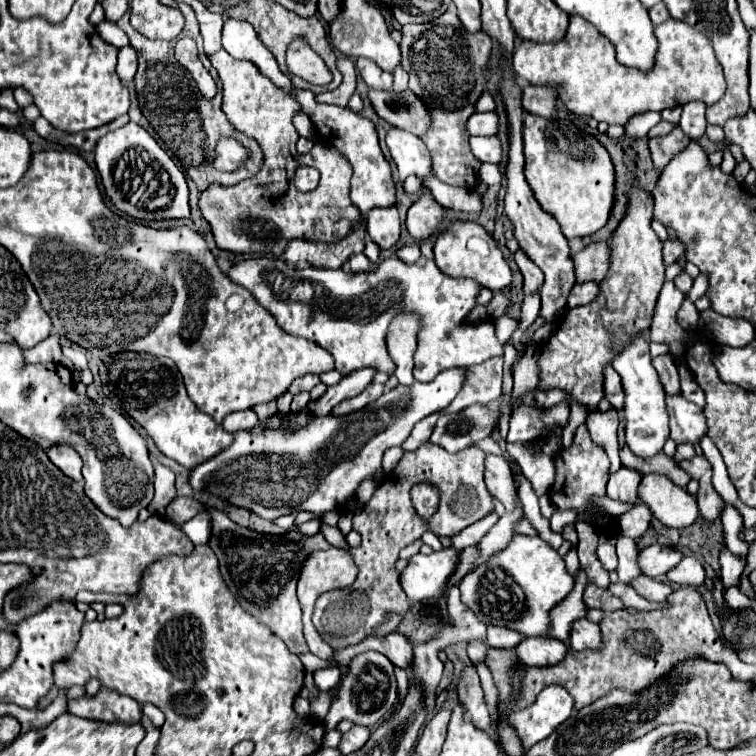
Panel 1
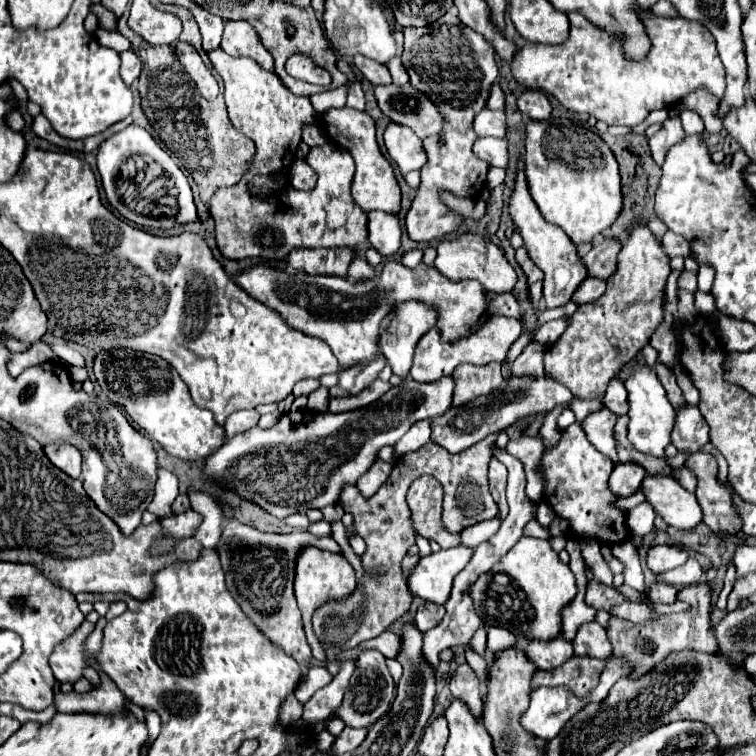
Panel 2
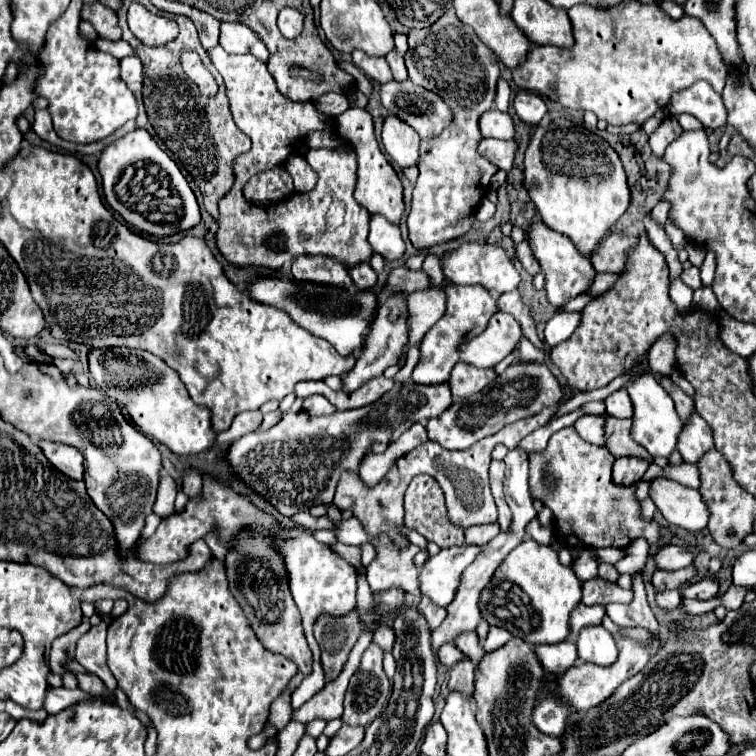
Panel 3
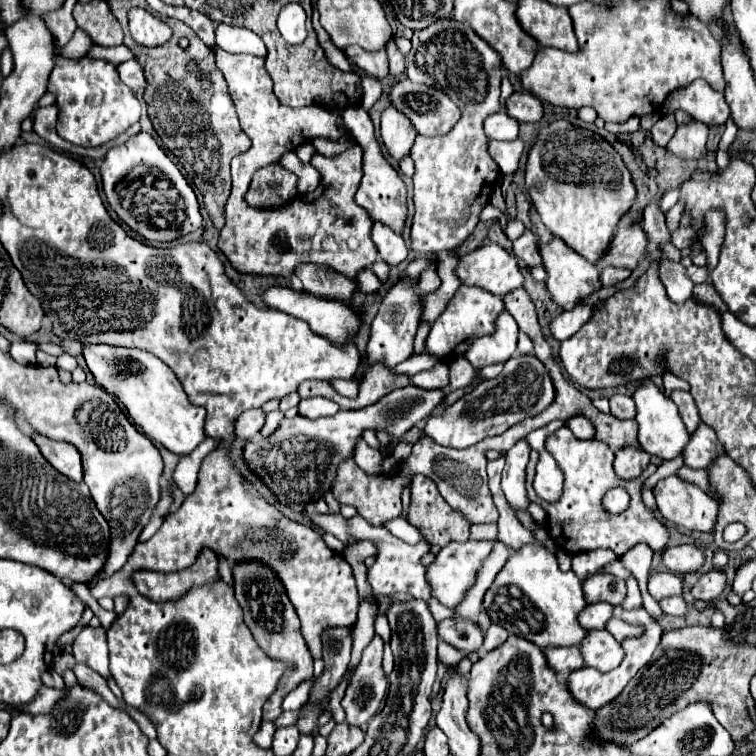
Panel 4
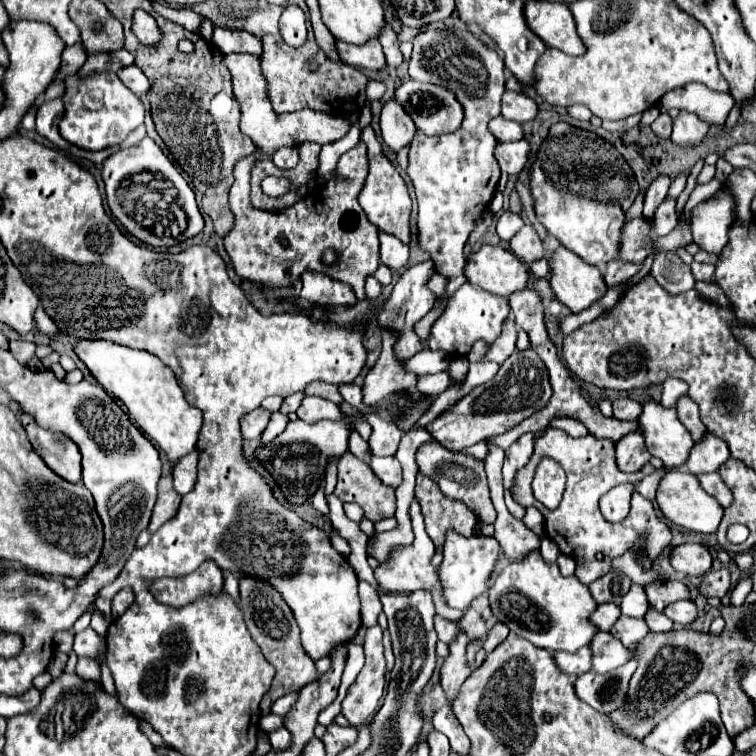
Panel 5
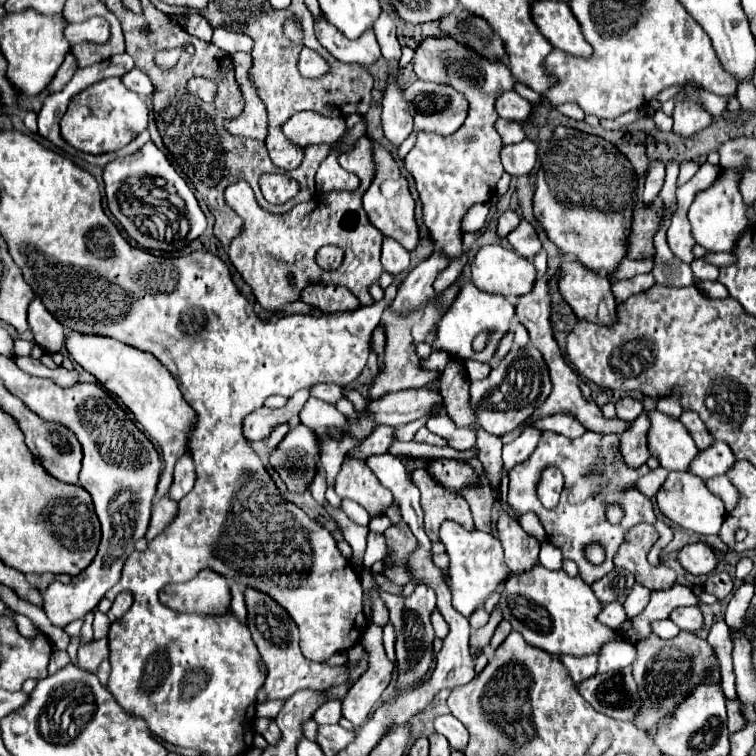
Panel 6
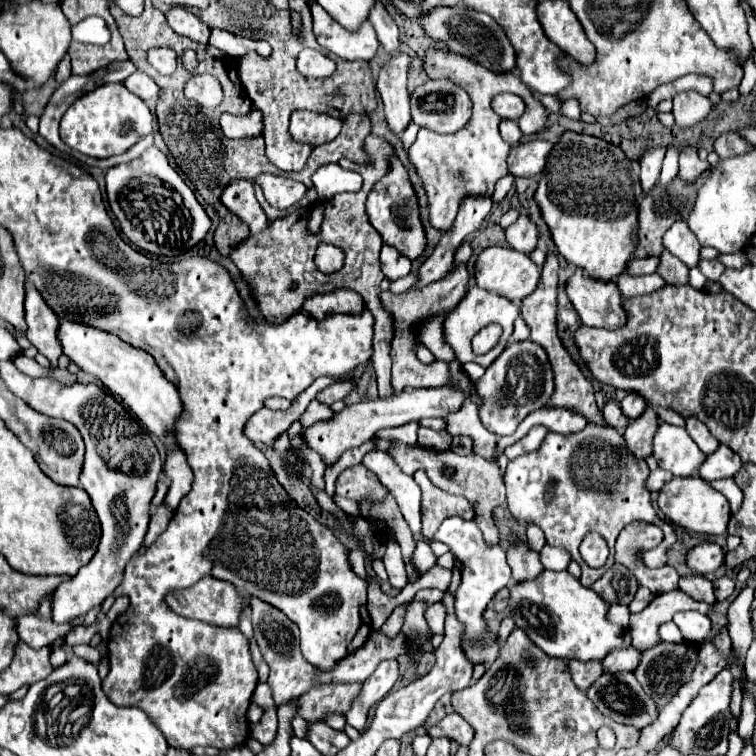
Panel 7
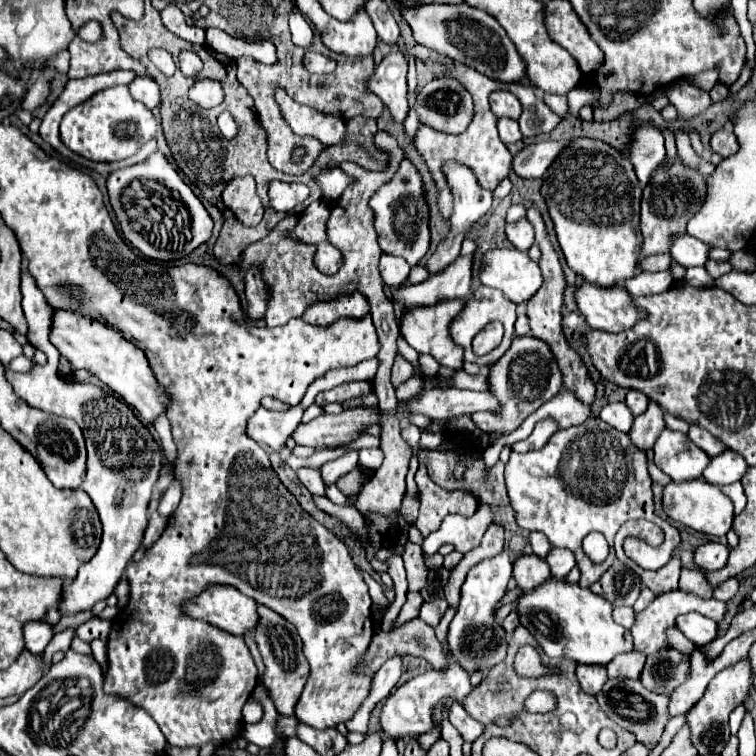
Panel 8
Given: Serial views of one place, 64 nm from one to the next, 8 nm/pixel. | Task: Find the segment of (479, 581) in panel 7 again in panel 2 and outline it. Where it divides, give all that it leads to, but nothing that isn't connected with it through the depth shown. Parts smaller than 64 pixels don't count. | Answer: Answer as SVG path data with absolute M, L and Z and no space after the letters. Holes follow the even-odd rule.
M456 546L424 556L418 562L418 566L412 570L408 580L408 588L412 596L442 606L450 598L450 590L456 574L470 562L472 552L474 552L472 548Z

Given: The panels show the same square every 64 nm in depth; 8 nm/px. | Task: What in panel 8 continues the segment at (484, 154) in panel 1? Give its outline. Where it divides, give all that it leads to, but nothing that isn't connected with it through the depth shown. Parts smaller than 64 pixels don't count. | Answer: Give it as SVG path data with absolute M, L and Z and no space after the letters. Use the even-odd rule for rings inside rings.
M554 140L530 144L526 146L526 150L522 150L522 154L518 154L518 158L512 160L514 172L520 178L542 178L562 150L564 144Z

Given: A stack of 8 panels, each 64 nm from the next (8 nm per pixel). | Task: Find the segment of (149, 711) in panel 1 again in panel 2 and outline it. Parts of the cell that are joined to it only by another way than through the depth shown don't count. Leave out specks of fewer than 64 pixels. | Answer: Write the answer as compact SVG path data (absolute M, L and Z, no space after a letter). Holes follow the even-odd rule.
M146 712L146 726L148 726L148 739L151 746L160 732L160 718L156 712Z

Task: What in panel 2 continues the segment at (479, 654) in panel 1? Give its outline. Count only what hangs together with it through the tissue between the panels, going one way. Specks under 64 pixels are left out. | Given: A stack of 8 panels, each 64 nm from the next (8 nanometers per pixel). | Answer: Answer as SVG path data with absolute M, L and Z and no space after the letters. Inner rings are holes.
M482 626L482 628L472 636L470 646L472 646L476 652L484 654L484 650L486 650L486 628L484 628L484 626Z

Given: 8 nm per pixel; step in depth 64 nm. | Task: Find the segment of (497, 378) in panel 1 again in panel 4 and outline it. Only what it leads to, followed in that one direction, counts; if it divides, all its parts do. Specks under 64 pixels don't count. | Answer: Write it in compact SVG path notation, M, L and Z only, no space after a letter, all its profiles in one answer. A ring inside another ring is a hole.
M450 362L450 390L464 388L472 382L476 368L468 362Z

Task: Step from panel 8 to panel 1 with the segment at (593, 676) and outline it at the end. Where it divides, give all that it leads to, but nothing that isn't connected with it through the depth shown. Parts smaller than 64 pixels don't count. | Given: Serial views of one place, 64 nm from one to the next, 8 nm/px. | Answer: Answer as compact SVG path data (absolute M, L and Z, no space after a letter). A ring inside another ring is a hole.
M524 638L516 646L516 656L526 666L556 666L568 656L568 644L556 638Z

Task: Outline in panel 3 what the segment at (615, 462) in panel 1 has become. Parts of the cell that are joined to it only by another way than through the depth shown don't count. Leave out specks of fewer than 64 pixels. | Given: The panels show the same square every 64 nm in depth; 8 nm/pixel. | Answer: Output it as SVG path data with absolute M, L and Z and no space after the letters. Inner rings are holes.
M582 416L576 420L576 432L582 440L592 444L606 444L604 440L604 416Z

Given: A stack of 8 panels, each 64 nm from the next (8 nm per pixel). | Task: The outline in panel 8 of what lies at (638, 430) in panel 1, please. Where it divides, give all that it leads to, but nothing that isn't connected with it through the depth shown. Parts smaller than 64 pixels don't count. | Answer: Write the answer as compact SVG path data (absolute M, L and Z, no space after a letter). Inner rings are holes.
M666 428L654 444L654 462L672 482L688 482L702 478L710 456L706 458L706 452L686 434Z

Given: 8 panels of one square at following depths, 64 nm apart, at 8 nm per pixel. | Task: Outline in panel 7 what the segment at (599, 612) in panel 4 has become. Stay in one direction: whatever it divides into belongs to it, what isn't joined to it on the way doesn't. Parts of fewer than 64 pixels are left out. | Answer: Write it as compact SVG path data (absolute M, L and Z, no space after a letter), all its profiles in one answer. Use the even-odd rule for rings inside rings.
M610 606L608 610L608 618L614 624L620 624L624 628L628 628L628 620L630 620L630 610L626 606Z

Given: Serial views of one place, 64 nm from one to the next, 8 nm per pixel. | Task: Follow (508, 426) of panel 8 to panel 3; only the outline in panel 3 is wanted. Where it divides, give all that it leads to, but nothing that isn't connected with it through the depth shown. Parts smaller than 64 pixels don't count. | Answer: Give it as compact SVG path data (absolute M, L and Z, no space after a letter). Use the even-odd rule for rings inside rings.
M518 358L484 390L472 394L470 398L454 398L452 404L436 418L428 420L426 432L428 438L438 442L448 450L466 450L474 442L500 432L504 426L538 414L542 408L548 408L562 400L562 386L556 376L540 362L520 362Z

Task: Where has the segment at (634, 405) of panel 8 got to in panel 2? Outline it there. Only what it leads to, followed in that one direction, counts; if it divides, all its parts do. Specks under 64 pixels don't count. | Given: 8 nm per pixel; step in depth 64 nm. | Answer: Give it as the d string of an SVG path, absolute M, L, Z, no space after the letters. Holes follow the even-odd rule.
M612 378L612 382L608 384L608 390L606 390L602 402L616 416L628 414L628 394L626 394L624 384L618 378Z

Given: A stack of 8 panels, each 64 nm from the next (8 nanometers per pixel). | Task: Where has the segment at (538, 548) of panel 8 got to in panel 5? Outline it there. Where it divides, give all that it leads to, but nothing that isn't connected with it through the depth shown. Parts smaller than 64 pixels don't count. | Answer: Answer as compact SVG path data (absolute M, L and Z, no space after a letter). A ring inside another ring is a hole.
M530 508L530 510L526 510L526 516L524 516L524 520L522 520L524 524L526 524L526 528L530 528L534 534L538 534L540 538L544 538L546 536L546 532L544 532L544 526L542 526L542 514L536 510L536 508Z

